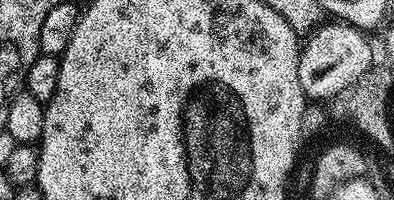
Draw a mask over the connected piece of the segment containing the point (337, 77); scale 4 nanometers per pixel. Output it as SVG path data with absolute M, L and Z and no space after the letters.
M343 21L328 22L332 23L325 22L317 26L300 49L298 81L302 81L302 89L309 99L327 95L335 88L340 90L349 80L355 79L368 65L368 53L373 48L373 44L368 41L369 36L360 28Z

